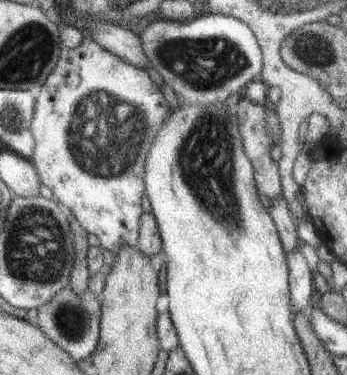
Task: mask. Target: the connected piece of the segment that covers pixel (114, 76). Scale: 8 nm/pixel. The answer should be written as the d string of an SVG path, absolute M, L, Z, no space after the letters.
M83 38L82 42L76 48L64 47L57 64L48 74L47 80L41 85L40 95L37 97L34 115L31 121L30 129L35 139L35 148L32 157L33 167L36 169L40 181L51 189L56 199L63 205L69 216L74 216L79 224L92 235L100 240L100 246L108 249L116 255L122 246L132 246L136 248L139 240L139 225L142 212L142 195L146 193L144 183L144 163L148 152L152 147L158 130L165 123L165 119L171 114L170 105L159 88L152 79L147 70L140 69L130 65L121 57L106 51L101 45L92 38Z

